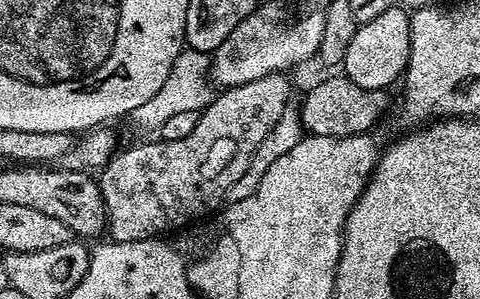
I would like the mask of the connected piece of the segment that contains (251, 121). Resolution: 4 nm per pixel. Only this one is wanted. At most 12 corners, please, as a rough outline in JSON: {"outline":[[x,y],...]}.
{"outline":[[285,73],[99,173],[123,243],[216,214],[290,108]]}

